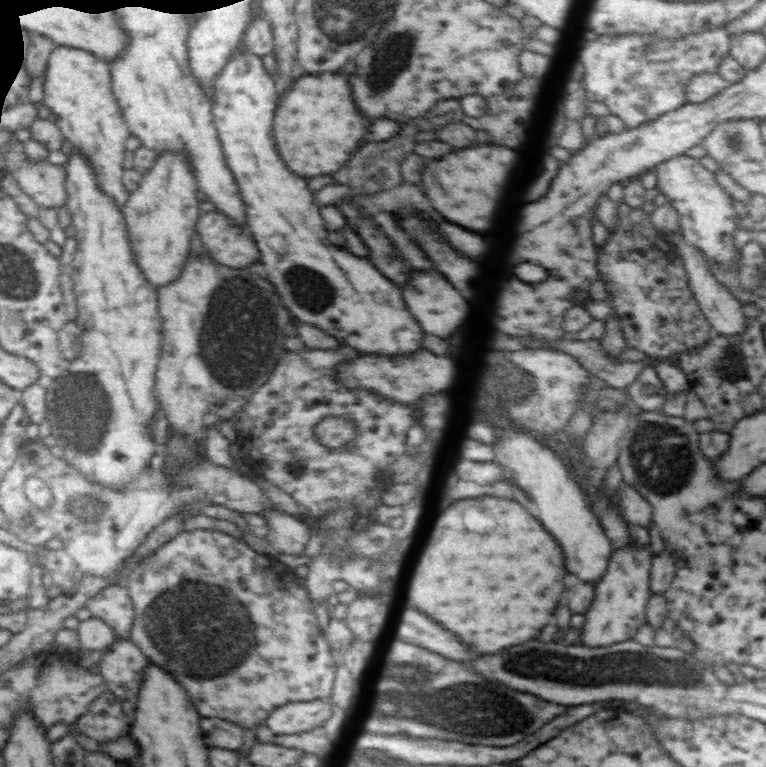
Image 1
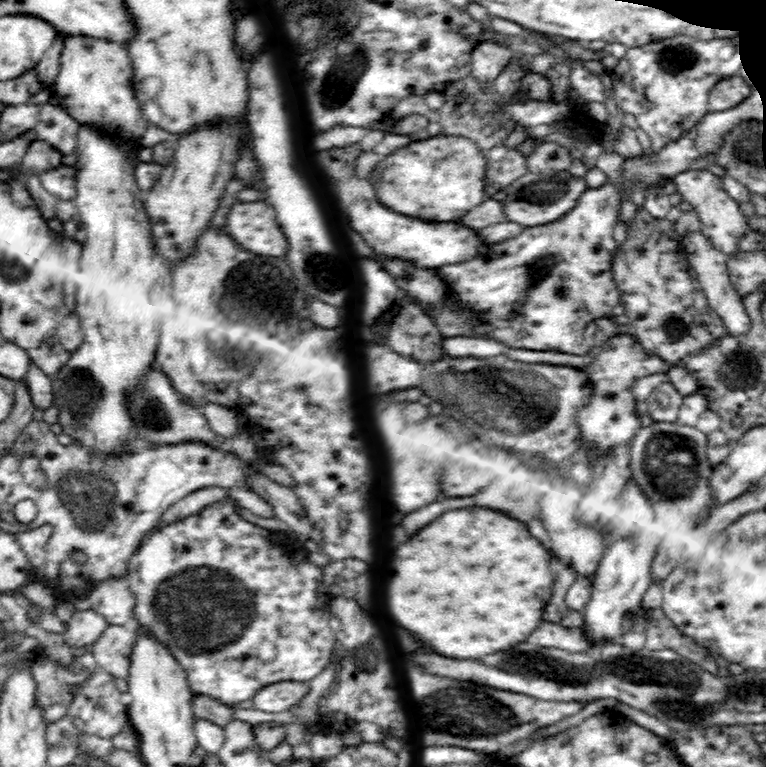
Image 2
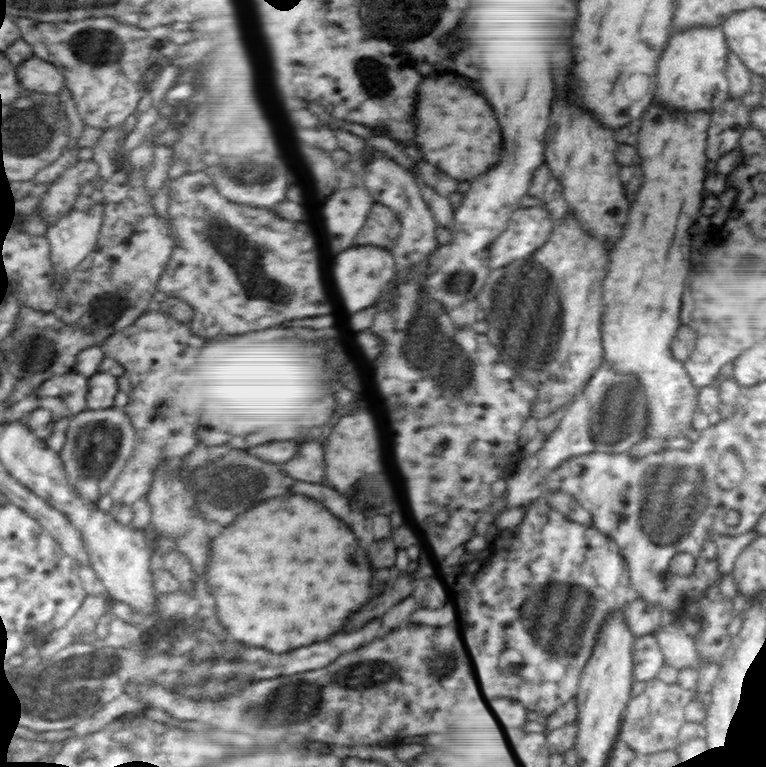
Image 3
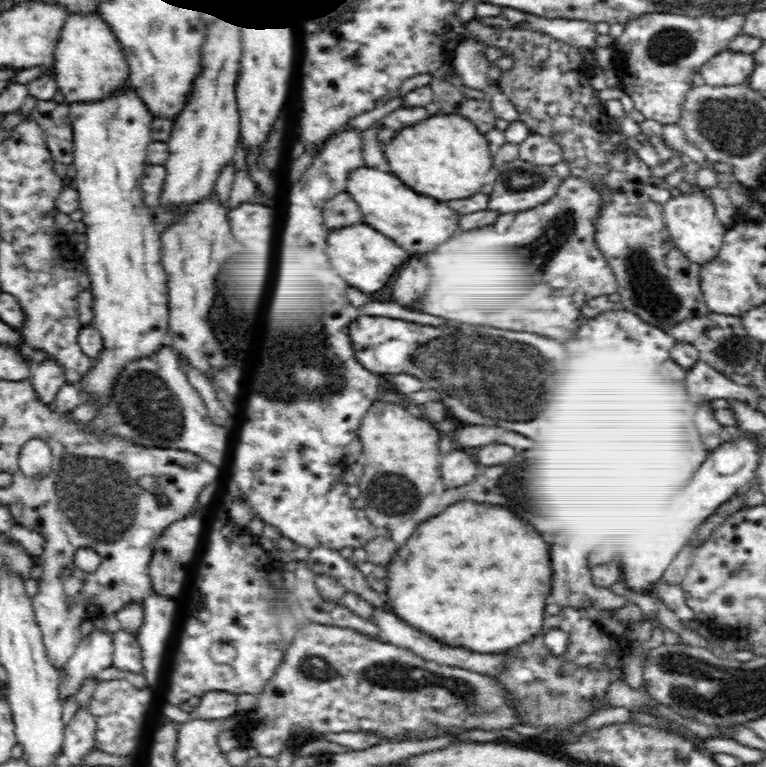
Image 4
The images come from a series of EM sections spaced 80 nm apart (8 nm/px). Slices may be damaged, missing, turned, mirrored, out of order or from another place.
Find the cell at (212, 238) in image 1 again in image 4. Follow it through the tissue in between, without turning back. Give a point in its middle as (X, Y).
(260, 229)

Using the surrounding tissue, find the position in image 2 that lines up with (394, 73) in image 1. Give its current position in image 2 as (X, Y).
(356, 79)

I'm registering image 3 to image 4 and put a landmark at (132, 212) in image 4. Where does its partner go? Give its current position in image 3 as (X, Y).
(645, 212)

